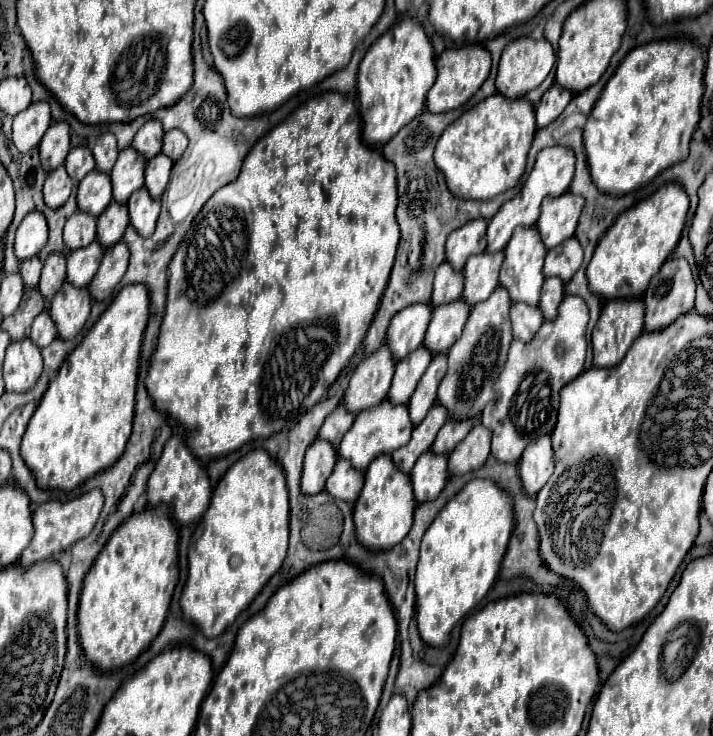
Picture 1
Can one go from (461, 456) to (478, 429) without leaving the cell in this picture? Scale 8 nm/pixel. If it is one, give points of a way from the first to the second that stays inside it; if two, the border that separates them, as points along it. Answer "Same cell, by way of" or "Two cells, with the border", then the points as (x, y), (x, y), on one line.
Same cell, by way of (468, 443)

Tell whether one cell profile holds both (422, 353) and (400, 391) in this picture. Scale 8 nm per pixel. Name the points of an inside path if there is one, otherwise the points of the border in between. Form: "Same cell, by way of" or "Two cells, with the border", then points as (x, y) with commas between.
Same cell, by way of (404, 386)

